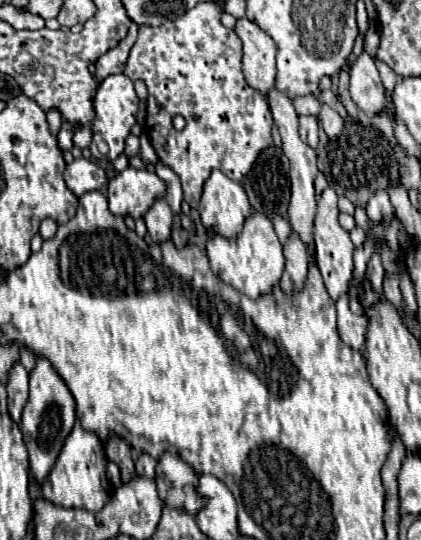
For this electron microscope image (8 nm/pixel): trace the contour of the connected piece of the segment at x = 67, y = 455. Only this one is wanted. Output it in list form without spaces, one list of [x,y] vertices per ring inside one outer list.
[[[80,421],[74,423],[74,429],[66,437],[62,451],[56,459],[56,465],[52,467],[48,479],[42,483],[42,495],[46,501],[60,505],[60,507],[72,507],[72,509],[86,509],[86,511],[100,511],[106,501],[112,497],[110,481],[106,477],[106,453],[104,443],[96,433],[84,431]]]

